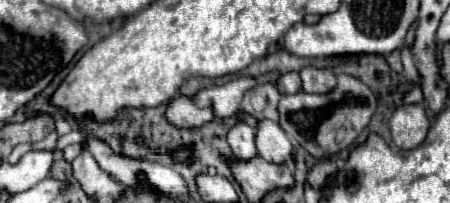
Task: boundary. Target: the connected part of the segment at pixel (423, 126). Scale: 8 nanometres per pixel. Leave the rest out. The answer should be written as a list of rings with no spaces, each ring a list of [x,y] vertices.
[[[402,105],[390,117],[390,133],[392,141],[398,149],[414,149],[418,147],[430,129],[430,119],[426,109],[420,105]]]

